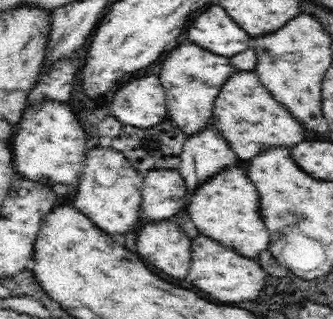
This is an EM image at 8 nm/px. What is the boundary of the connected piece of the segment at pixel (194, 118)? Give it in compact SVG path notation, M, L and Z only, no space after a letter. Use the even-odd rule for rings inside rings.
M182 44L170 52L170 56L162 64L159 81L164 85L165 107L172 125L184 136L194 137L210 128L212 102L226 82L226 78L234 72L230 58L210 54L194 44Z

